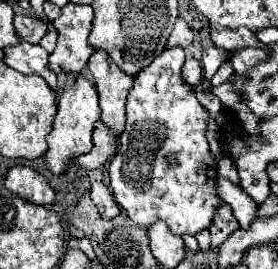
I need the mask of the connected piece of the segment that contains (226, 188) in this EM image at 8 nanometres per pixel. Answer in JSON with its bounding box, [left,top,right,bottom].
[217,178,257,228]

